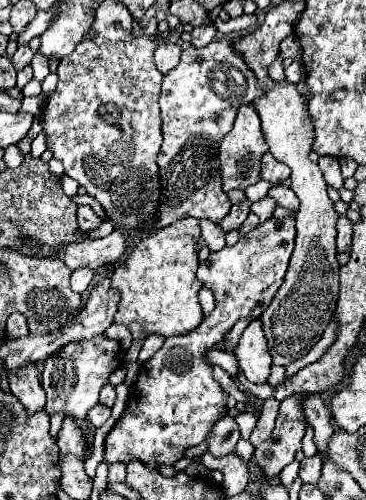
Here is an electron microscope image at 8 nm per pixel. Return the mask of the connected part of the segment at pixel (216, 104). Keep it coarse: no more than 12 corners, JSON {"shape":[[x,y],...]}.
{"shape":[[231,41],[187,47],[159,97],[159,229],[219,223],[219,141],[261,95]]}

